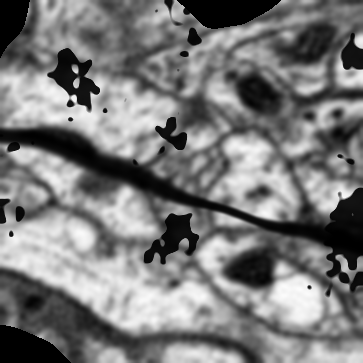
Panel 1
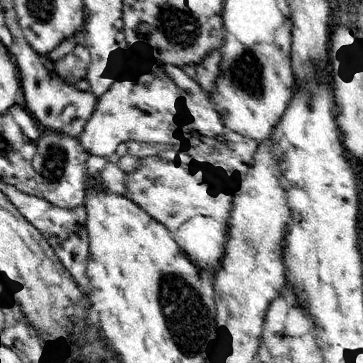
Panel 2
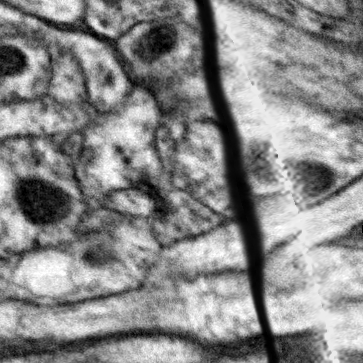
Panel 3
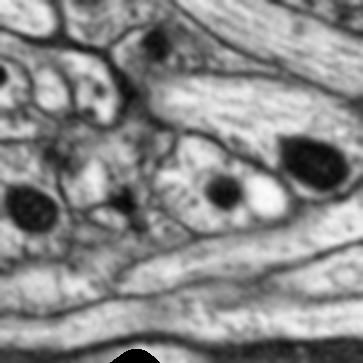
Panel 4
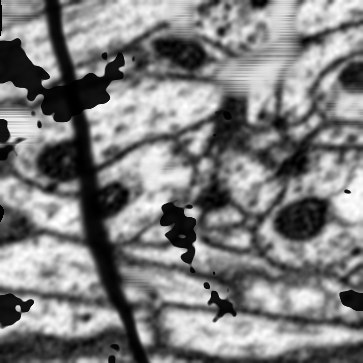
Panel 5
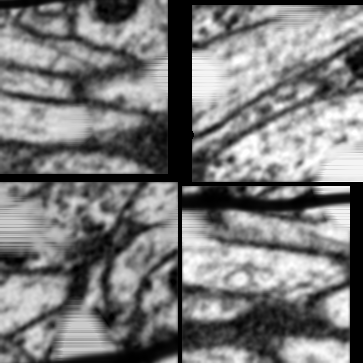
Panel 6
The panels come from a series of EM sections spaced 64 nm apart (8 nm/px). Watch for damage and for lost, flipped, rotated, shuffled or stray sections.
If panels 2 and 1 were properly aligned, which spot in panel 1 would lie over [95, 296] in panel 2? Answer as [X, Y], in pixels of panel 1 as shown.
[109, 73]

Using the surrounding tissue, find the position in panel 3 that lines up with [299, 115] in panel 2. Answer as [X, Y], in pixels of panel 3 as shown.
[152, 296]

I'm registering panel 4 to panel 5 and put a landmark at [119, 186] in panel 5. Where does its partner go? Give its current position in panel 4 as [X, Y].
[216, 175]

